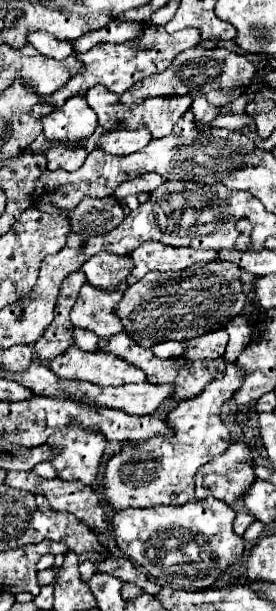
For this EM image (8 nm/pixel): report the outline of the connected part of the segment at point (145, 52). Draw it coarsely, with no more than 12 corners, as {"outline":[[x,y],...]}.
{"outline":[[148,23],[140,37],[98,43],[80,53],[82,71],[46,99],[104,85],[122,95],[196,47],[198,29],[174,35]]}

